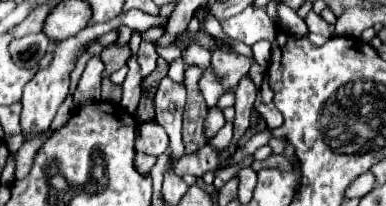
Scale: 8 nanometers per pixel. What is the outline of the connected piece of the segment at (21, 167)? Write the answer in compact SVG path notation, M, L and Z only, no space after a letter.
M52 130L48 134L44 134L44 138L32 138L32 140L22 144L22 148L16 154L16 178L18 180L28 176L28 172L32 168L32 162L34 162L34 156L36 156L36 150L42 146L44 140L50 138L50 134L52 134Z

